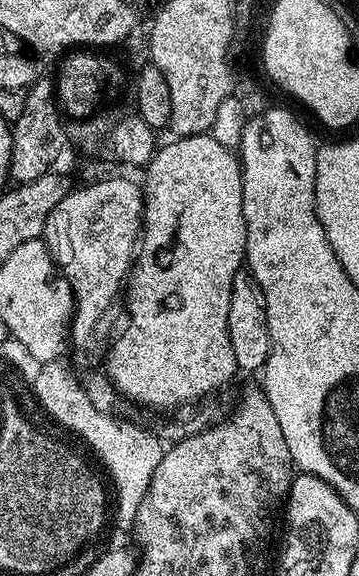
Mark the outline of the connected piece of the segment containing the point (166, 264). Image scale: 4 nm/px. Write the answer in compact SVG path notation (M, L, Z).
M208 132L206 134L190 134L184 138L175 136L170 139L172 142L167 142L156 149L155 155L151 157L150 162L145 167L147 173L147 183L142 183L141 189L143 191L143 228L141 231L141 241L137 246L137 253L134 263L131 267L130 275L125 283L125 299L127 298L127 319L123 322L123 327L119 330L119 335L115 338L115 343L107 350L107 367L105 373L110 382L112 382L117 392L127 401L136 402L139 406L152 406L155 410L171 410L167 412L175 412L180 408L190 407L192 404L199 404L204 401L206 394L211 394L214 390L219 390L227 381L230 380L234 374L237 374L237 367L235 364L235 357L233 356L233 344L229 344L229 296L233 284L237 280L235 274L239 270L239 265L242 267L245 262L245 255L247 253L247 225L245 224L245 216L243 215L243 168L240 159L237 157L236 151L225 148L225 144L217 144L217 140L213 140L213 136Z

